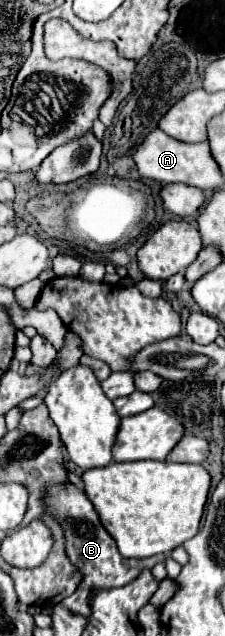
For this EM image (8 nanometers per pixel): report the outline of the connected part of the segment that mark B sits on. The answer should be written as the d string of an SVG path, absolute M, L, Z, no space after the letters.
M68 483L68 489L50 489L46 497L48 509L56 515L58 521L62 521L64 533L66 533L66 551L70 561L84 573L84 581L76 589L74 595L64 599L60 605L66 607L72 613L80 613L82 617L90 617L90 595L94 589L112 589L112 587L124 587L130 581L134 581L144 569L152 569L156 563L164 561L164 555L154 555L148 559L126 559L120 555L116 541L112 541L112 535L102 527L100 517L90 503L90 499L78 491L72 483Z

